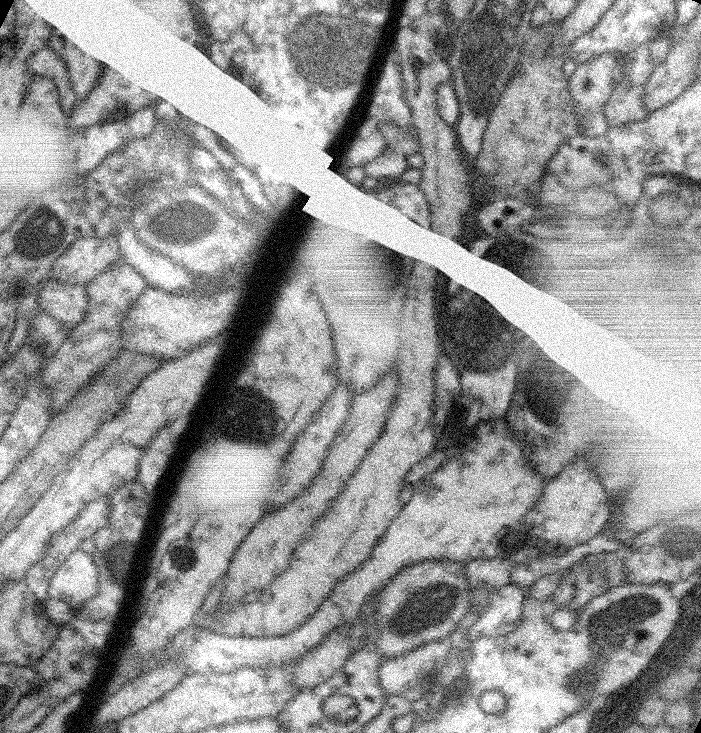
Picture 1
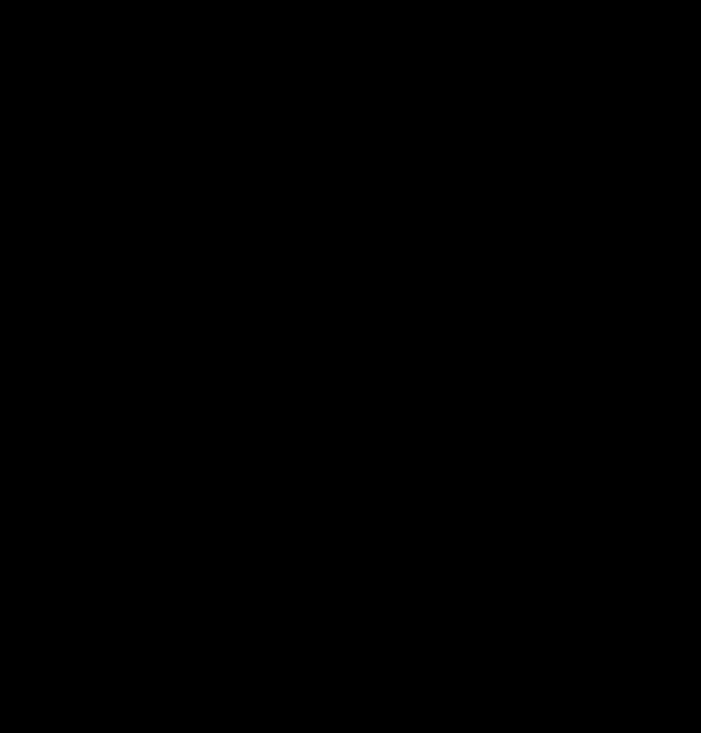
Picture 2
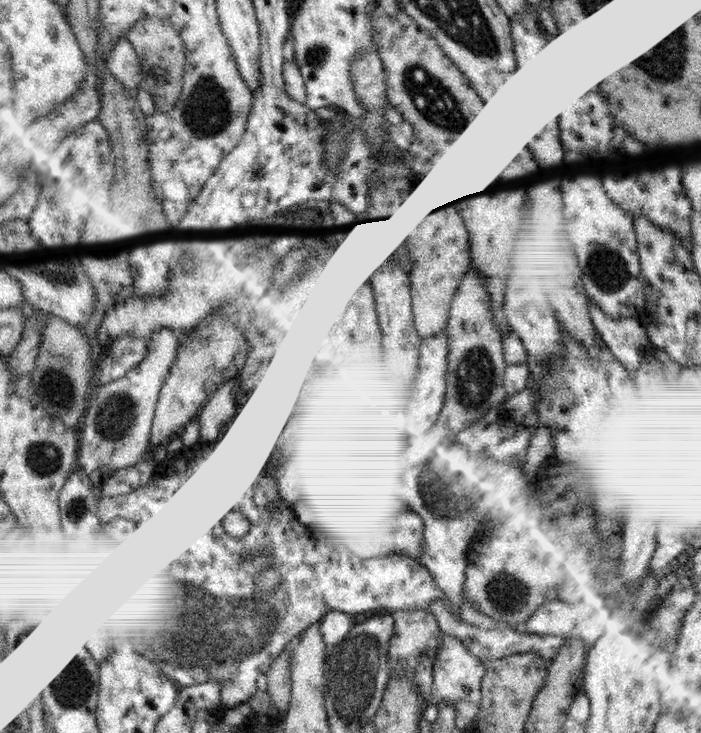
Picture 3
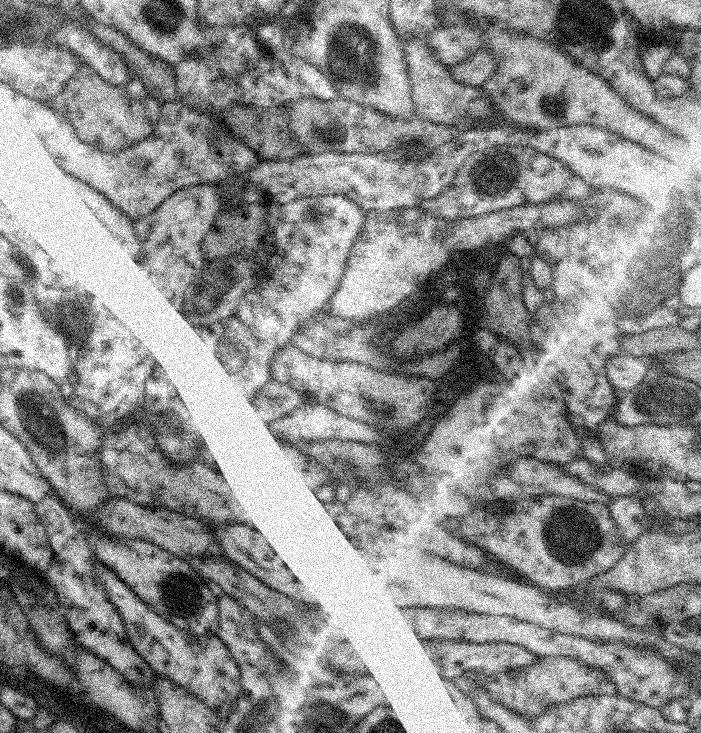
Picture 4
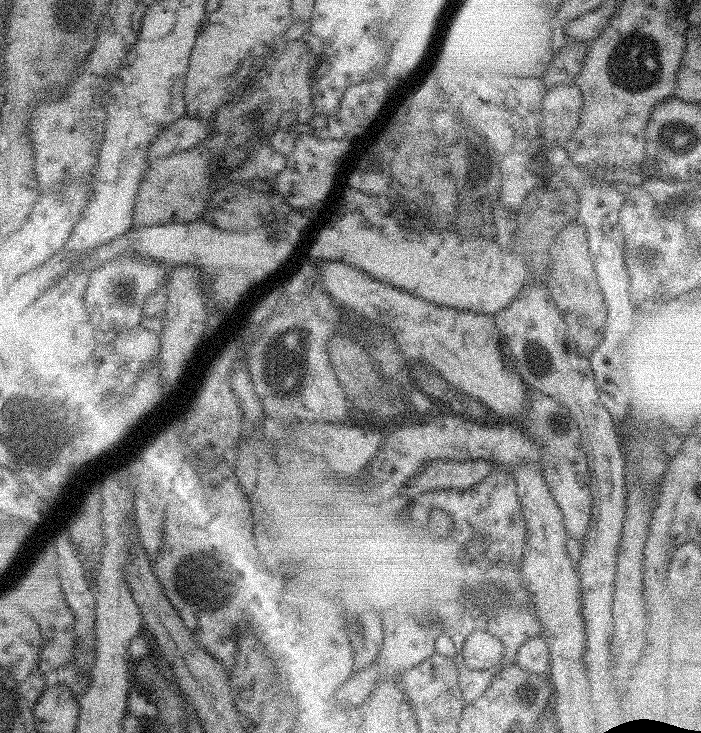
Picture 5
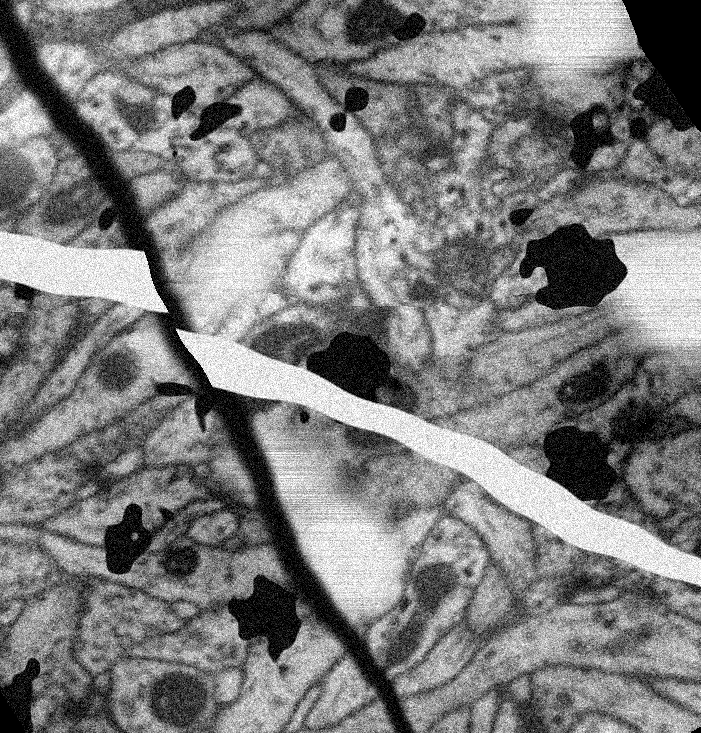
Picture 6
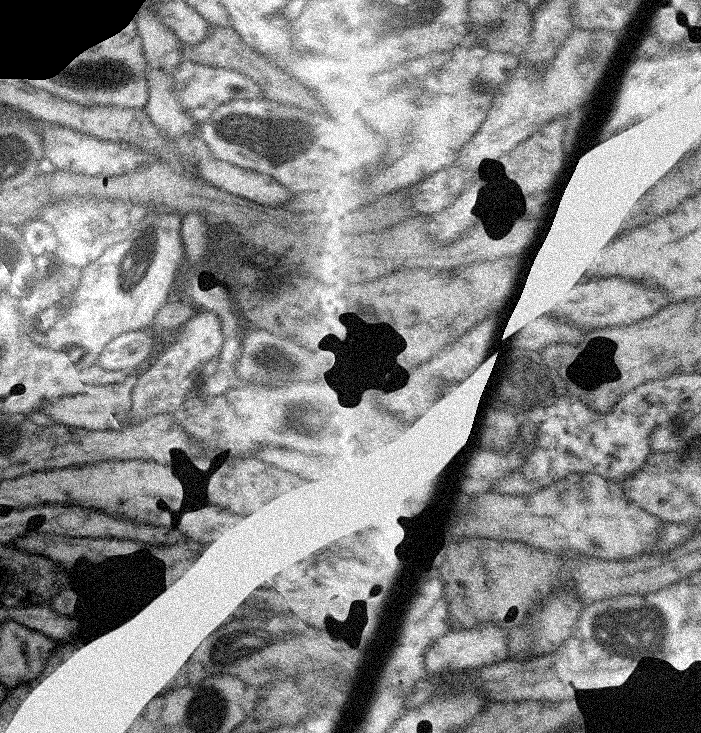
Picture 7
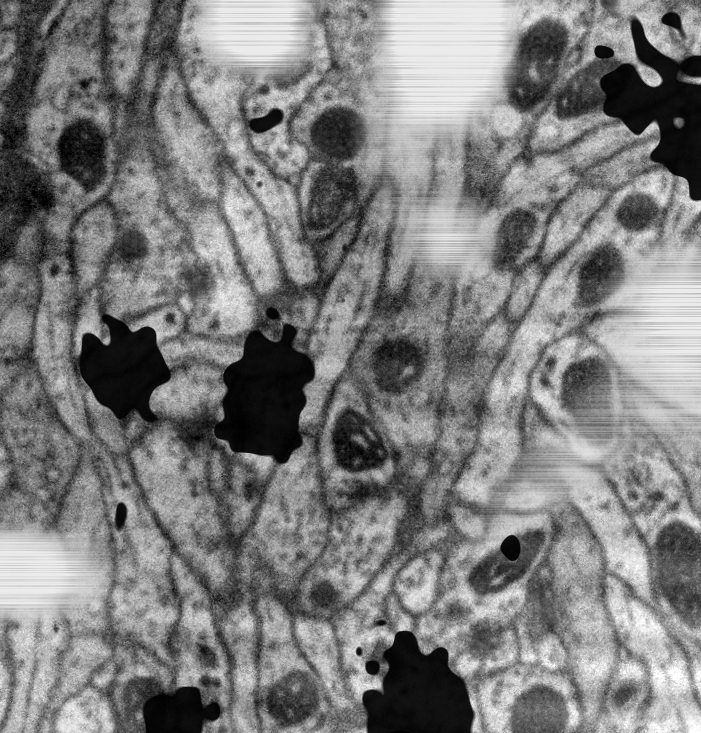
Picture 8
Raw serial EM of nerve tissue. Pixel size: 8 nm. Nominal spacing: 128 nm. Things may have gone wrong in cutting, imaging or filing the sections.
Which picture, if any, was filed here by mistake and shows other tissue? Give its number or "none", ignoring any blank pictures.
none

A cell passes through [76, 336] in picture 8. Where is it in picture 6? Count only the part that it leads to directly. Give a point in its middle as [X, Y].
[258, 105]

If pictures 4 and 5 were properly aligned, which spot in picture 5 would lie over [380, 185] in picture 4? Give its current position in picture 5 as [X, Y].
[519, 314]

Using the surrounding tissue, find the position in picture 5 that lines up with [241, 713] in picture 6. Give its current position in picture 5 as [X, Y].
[568, 644]

